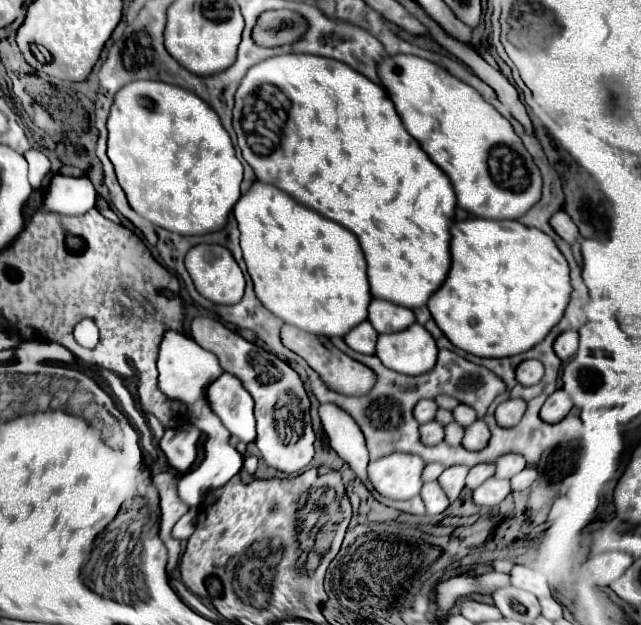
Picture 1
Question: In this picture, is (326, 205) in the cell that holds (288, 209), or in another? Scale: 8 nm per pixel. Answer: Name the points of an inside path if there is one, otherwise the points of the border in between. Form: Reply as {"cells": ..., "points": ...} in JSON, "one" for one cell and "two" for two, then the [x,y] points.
{"cells":"two","points":[[274,186],[286,192],[298,204],[302,204],[302,206],[306,206],[310,210],[315,210],[324,218],[333,220],[344,227]]}

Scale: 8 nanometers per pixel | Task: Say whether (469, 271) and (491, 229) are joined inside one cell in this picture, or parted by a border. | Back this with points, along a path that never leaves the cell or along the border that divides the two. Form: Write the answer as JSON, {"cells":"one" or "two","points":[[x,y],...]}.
{"cells":"one","points":[[488,260],[479,250]]}

